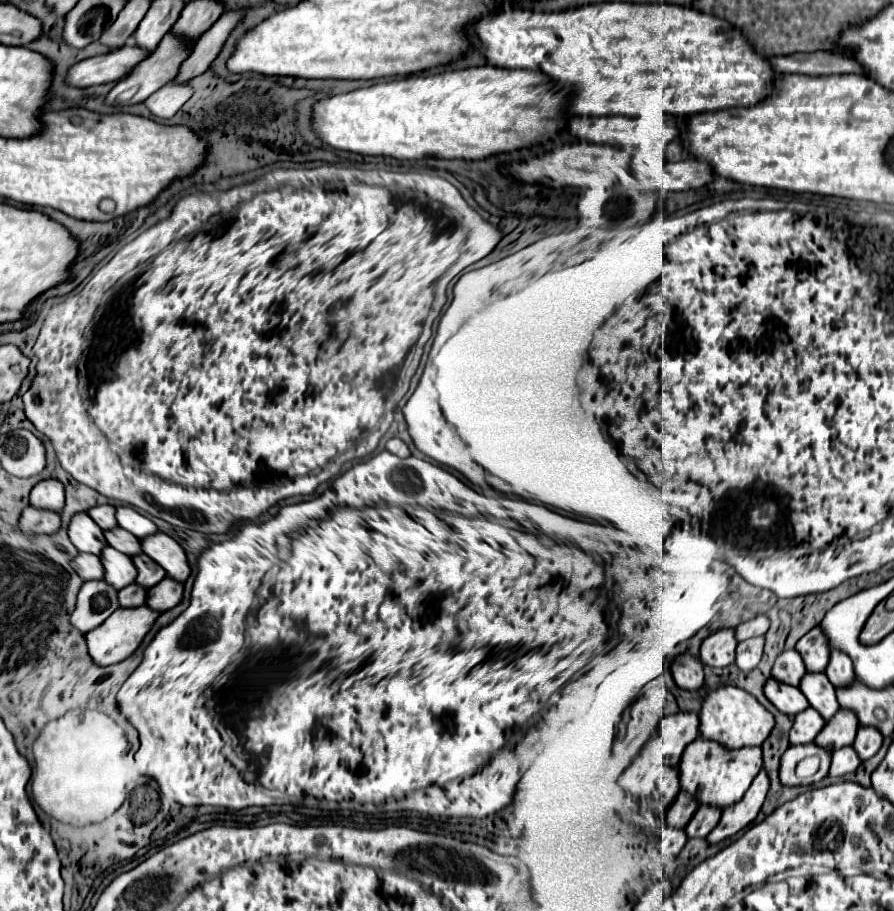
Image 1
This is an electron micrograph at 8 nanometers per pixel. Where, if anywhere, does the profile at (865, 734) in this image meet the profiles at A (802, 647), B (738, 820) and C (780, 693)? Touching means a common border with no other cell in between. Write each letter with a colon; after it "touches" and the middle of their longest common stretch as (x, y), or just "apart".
A: apart
B: apart
C: apart

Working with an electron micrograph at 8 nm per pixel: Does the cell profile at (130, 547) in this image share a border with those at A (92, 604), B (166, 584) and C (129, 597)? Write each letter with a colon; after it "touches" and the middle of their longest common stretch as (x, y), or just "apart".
A: apart
B: apart
C: apart

